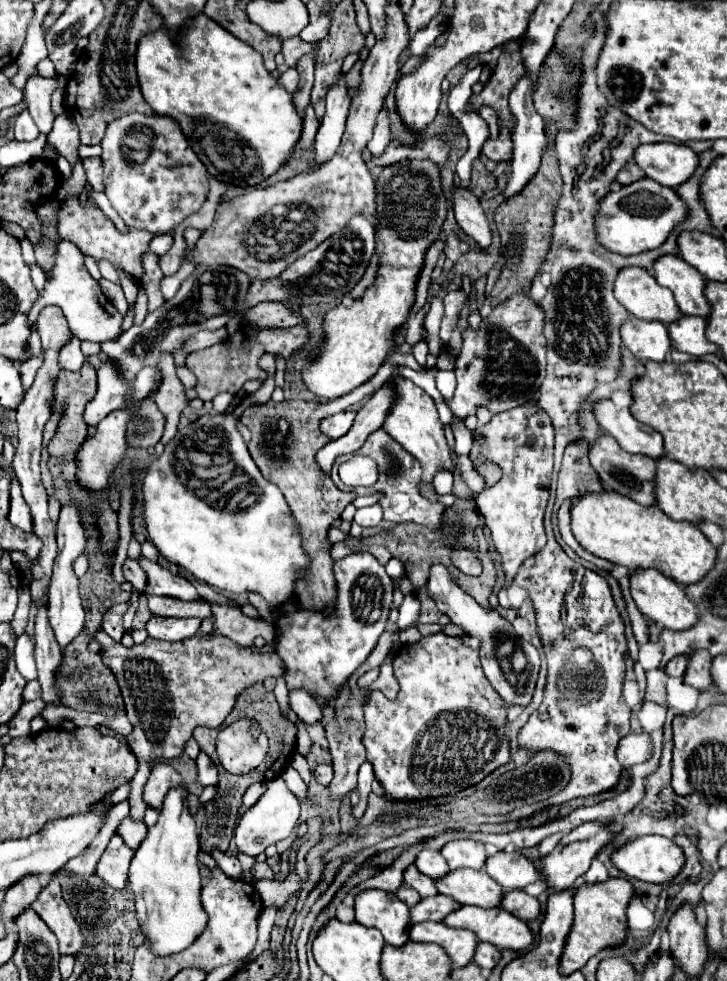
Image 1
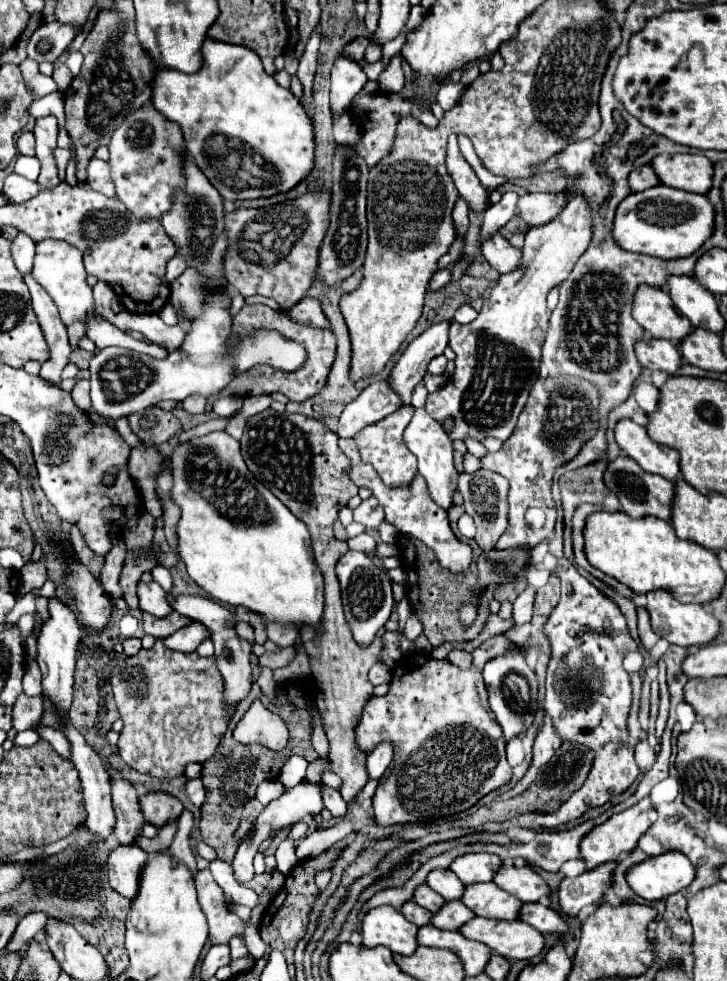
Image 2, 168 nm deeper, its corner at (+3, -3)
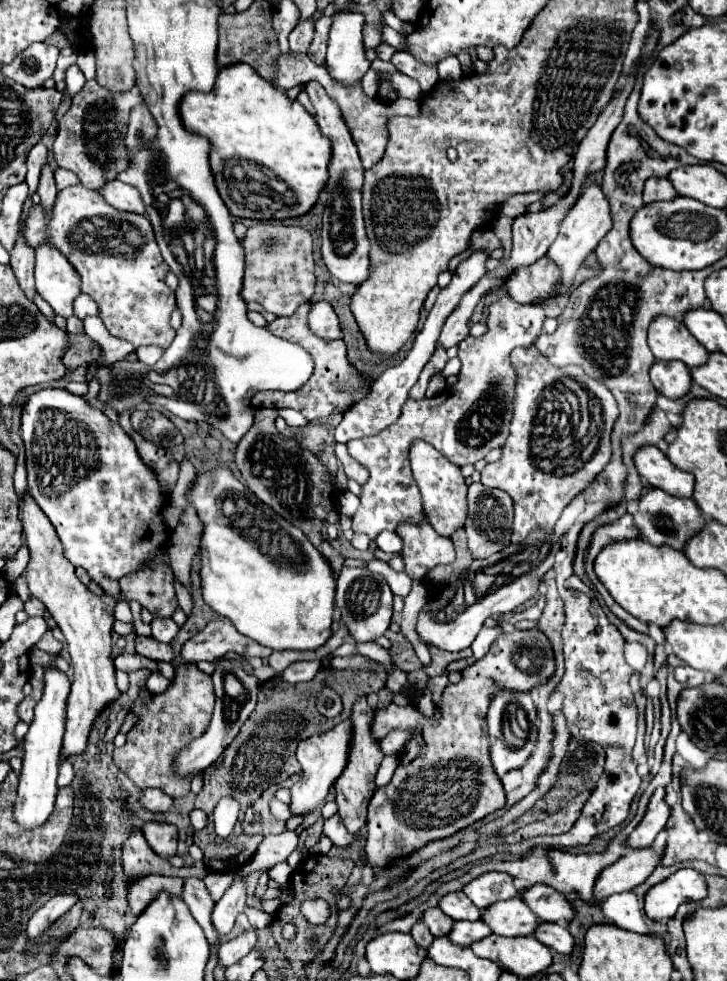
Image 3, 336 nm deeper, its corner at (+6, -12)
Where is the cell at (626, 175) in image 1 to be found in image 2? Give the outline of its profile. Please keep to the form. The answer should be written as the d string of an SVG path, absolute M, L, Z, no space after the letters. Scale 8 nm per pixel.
M643 165L643 167L637 167L629 173L627 177L629 181L629 187L631 191L643 191L643 189L649 189L649 187L655 187L659 181L657 181L657 175L653 173L653 169L649 165Z

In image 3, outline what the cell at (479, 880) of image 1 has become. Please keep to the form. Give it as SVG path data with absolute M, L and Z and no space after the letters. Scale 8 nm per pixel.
M514 898L502 904L494 904L490 912L482 914L482 920L492 928L498 936L530 936L538 928L540 920L536 914L526 908L524 900Z

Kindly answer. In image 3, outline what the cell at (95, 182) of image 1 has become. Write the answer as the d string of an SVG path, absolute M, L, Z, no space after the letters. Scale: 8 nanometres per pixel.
M112 180L110 184L106 184L106 188L102 188L102 196L116 210L144 214L144 204L142 204L140 192L130 184L124 184L120 180Z

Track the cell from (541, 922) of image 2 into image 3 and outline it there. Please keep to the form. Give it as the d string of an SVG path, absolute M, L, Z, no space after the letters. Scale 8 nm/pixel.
M540 924L534 936L548 948L552 948L558 954L570 954L574 950L574 938L568 932L568 928L560 924Z

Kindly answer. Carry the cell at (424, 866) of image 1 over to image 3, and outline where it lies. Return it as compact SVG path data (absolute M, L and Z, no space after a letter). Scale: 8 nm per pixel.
M452 892L450 896L444 896L440 900L440 910L450 916L452 920L470 920L476 922L480 918L478 908L470 904L470 900L464 896L464 892Z

